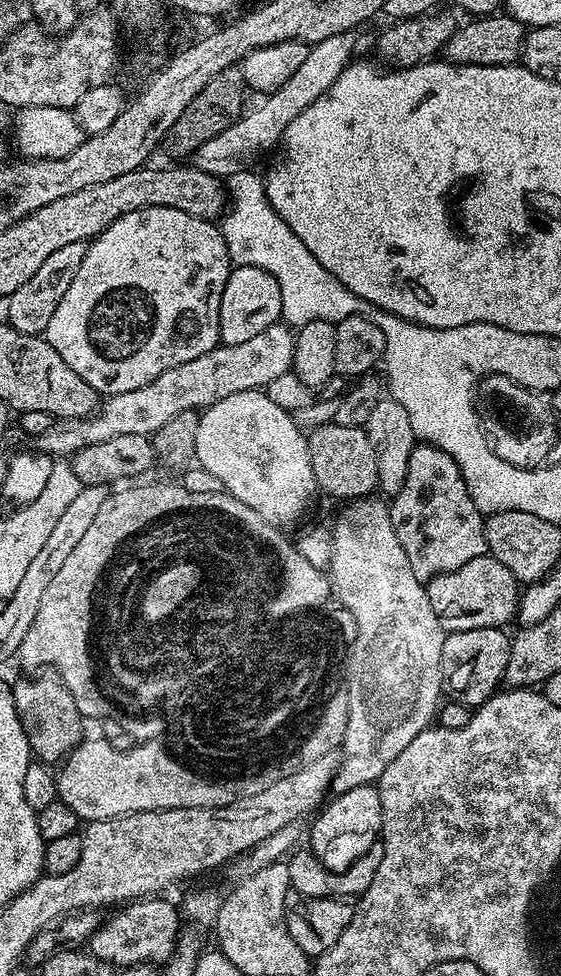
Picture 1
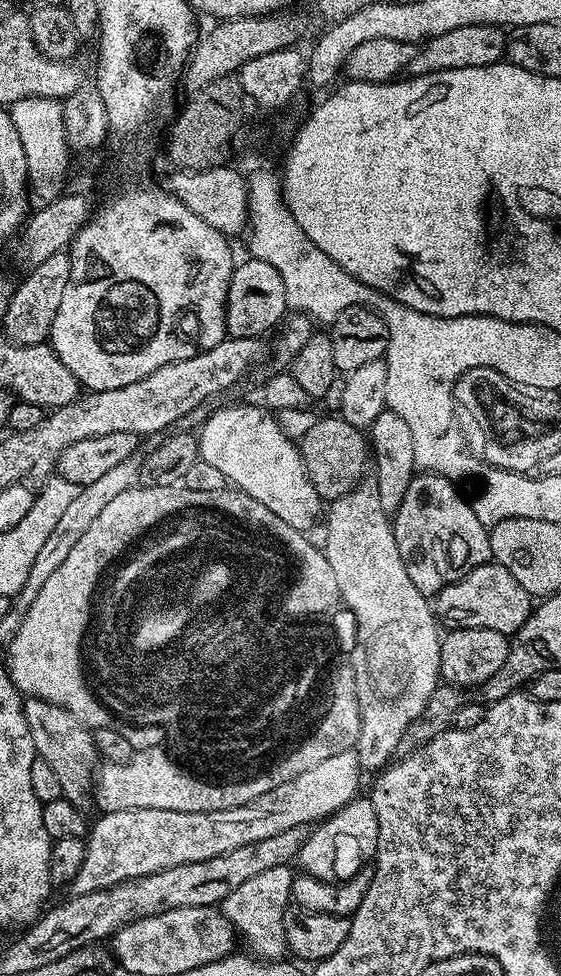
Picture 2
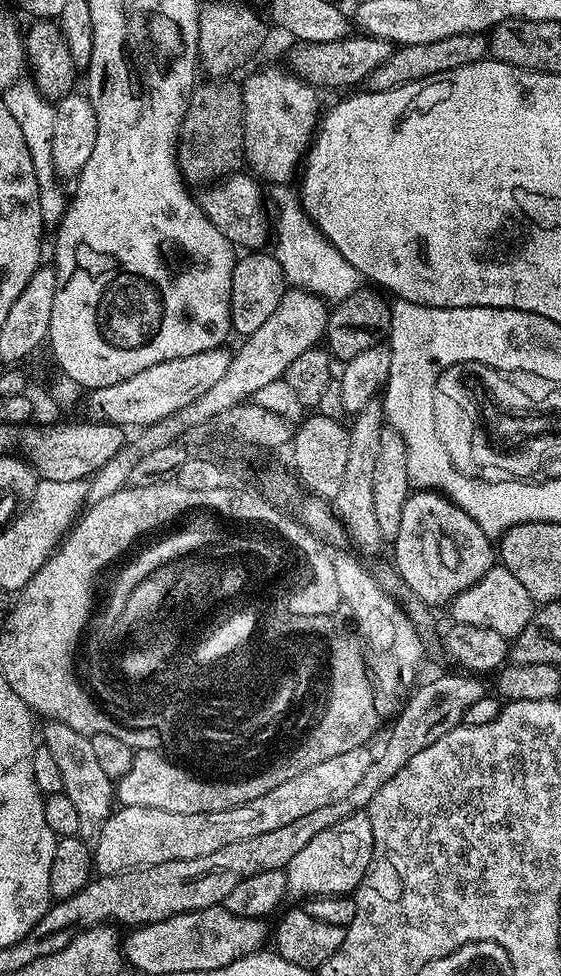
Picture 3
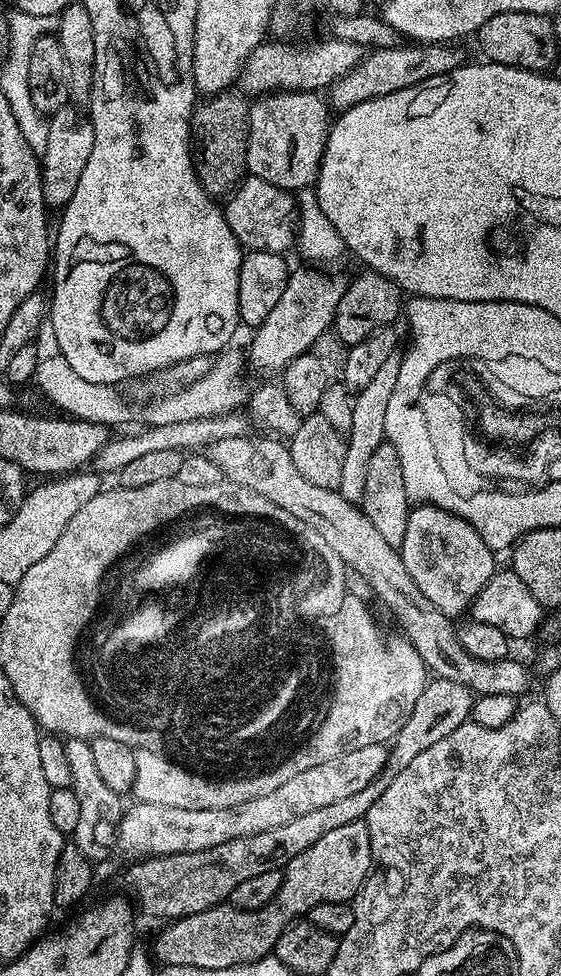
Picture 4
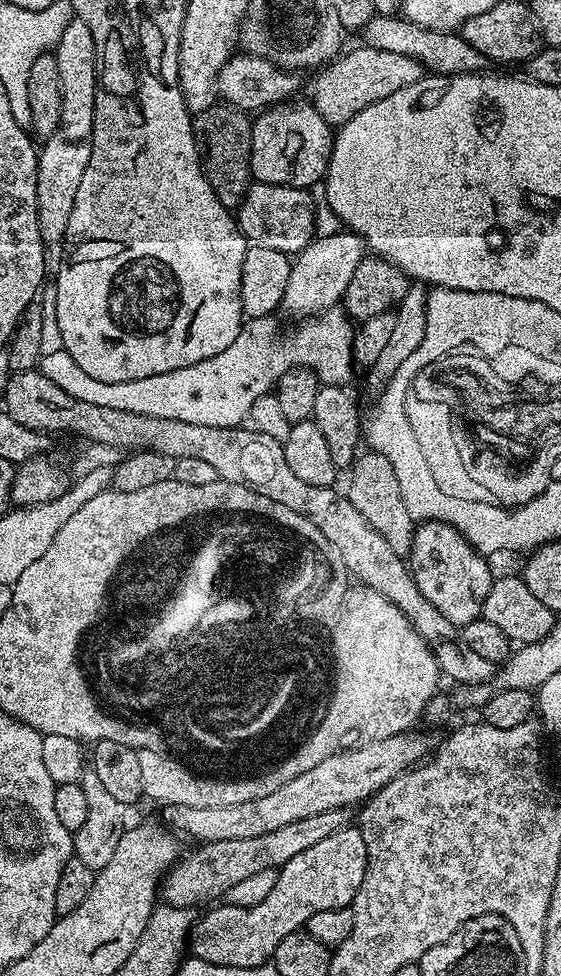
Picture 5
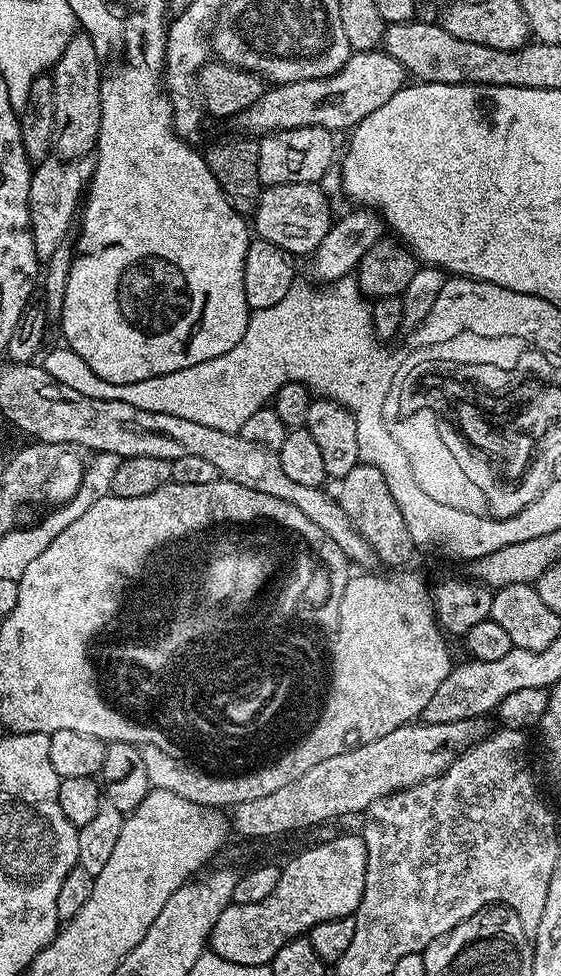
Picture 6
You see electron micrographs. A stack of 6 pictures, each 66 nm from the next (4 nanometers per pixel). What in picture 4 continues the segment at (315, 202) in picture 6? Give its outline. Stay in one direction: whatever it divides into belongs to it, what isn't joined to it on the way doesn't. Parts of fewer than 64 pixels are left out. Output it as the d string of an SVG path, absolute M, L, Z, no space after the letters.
M251 174L245 175L244 179L236 185L235 192L231 193L231 195L227 197L226 203L223 205L224 217L226 218L226 222L230 226L230 230L234 234L234 238L237 240L237 242L239 242L241 249L251 250L254 252L278 252L284 254L287 253L286 250L288 247L291 249L293 245L295 245L296 234L298 231L298 200L297 197L294 198L292 196L295 195L293 195L293 193L289 191L289 189L279 188L278 186L274 186L270 182L266 182L262 178L258 178L257 176Z

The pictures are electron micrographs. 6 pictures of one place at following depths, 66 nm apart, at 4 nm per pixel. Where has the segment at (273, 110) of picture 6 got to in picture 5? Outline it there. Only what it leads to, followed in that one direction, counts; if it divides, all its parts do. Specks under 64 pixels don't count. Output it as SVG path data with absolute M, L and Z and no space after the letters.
M357 46L353 52L345 51L336 57L331 64L321 67L312 81L307 81L307 103L311 104L327 124L339 126L350 122L358 110L366 110L366 106L374 106L374 102L382 102L382 98L390 98L405 86L414 86L426 75L426 70L414 58L406 58L406 54L390 54L387 50L374 50Z

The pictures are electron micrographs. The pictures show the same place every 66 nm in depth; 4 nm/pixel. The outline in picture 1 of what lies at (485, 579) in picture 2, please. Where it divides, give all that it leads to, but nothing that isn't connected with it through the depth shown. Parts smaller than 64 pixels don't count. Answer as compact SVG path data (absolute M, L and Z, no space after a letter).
M485 554L466 562L466 566L458 566L458 570L447 572L427 581L430 606L434 606L434 614L438 614L438 622L442 622L445 633L462 630L482 630L483 628L504 628L511 620L515 621L520 607L521 585L492 555Z

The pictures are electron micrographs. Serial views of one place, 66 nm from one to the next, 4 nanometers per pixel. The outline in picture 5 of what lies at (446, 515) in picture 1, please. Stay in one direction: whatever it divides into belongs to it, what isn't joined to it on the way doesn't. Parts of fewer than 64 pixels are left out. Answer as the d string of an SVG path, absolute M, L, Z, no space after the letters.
M437 520L417 523L416 533L412 536L412 549L408 552L406 563L412 574L412 581L418 586L418 590L422 590L422 598L426 598L426 602L430 602L430 606L434 606L434 610L438 610L438 614L442 614L442 618L446 618L446 622L461 629L470 622L483 617L486 594L490 594L494 571L492 572L491 566L488 565L491 563L476 552L470 546L470 542L466 542L466 538L462 534L458 534L458 530L454 530L454 526L443 524Z

